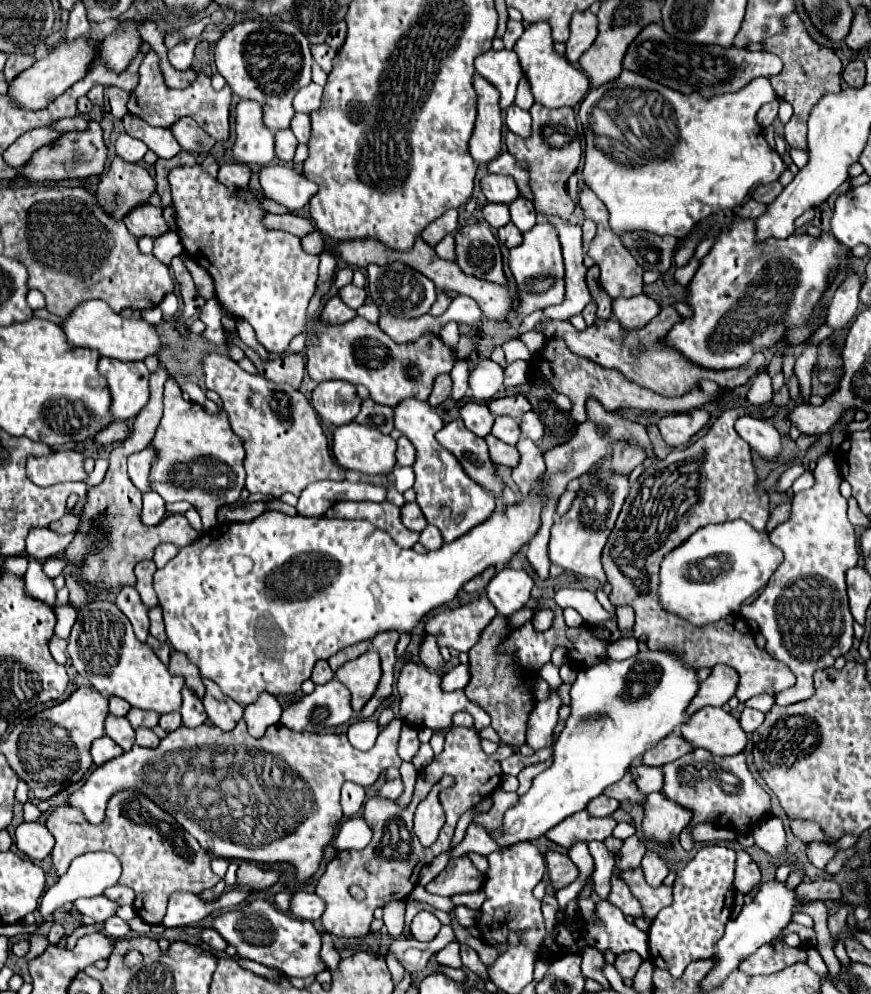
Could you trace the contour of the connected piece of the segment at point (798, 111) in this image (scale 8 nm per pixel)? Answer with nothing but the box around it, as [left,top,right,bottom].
[763,14,841,148]

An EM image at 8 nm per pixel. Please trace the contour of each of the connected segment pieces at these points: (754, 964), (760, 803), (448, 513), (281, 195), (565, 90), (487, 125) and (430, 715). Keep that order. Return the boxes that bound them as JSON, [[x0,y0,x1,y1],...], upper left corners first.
[[739,942,807,976],[663,748,771,852],[393,400,495,542],[259,164,319,210],[515,22,589,108],[469,76,501,164],[397,662,491,730]]

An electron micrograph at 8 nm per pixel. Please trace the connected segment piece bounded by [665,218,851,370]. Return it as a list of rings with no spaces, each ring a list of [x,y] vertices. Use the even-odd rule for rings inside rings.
[[[739,218],[729,226],[729,230],[719,234],[717,244],[703,258],[701,270],[697,270],[695,278],[689,284],[689,306],[693,308],[695,316],[675,324],[673,330],[667,334],[665,342],[683,352],[683,356],[691,362],[705,368],[739,368],[747,364],[755,352],[767,350],[783,340],[789,328],[807,322],[813,314],[811,310],[821,304],[821,298],[829,288],[827,274],[833,268],[839,268],[841,262],[849,260],[849,250],[839,240],[833,240],[833,234],[823,232],[819,238],[813,238],[809,234],[793,234],[785,240],[769,238],[757,244],[755,220]]]

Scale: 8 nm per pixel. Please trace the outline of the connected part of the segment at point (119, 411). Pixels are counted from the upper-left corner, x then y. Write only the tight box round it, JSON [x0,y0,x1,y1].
[99,360,149,420]

